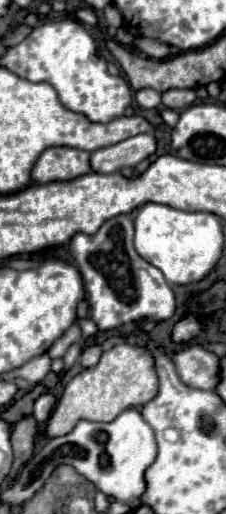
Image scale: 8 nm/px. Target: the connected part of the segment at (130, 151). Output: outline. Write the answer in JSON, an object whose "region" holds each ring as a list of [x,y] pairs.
{"region":[[[136,134],[118,144],[92,152],[92,158],[90,158],[92,170],[110,174],[110,172],[118,172],[124,166],[134,168],[138,162],[150,158],[156,152],[156,148],[158,144],[152,134]]]}

